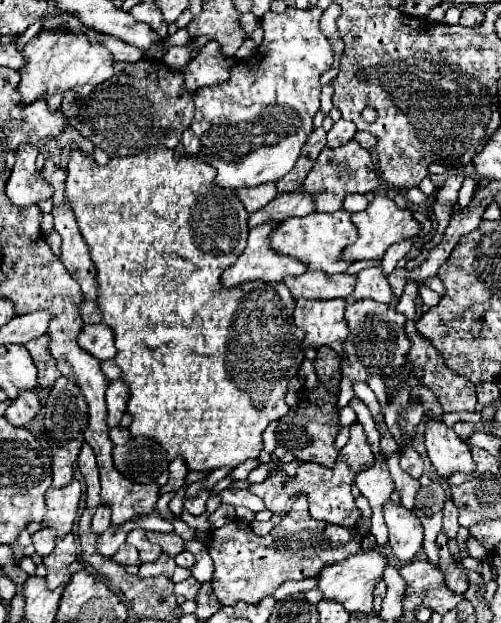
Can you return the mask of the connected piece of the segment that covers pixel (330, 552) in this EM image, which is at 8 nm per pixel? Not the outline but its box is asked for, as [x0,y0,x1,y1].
[210,494,370,606]

